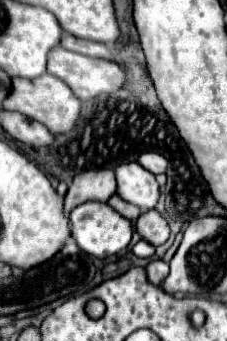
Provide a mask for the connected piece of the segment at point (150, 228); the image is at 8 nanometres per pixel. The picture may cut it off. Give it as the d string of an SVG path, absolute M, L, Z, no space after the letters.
M146 210L136 220L136 232L140 234L142 240L150 242L152 246L160 246L160 244L164 244L168 240L170 226L168 226L166 218L160 212Z

